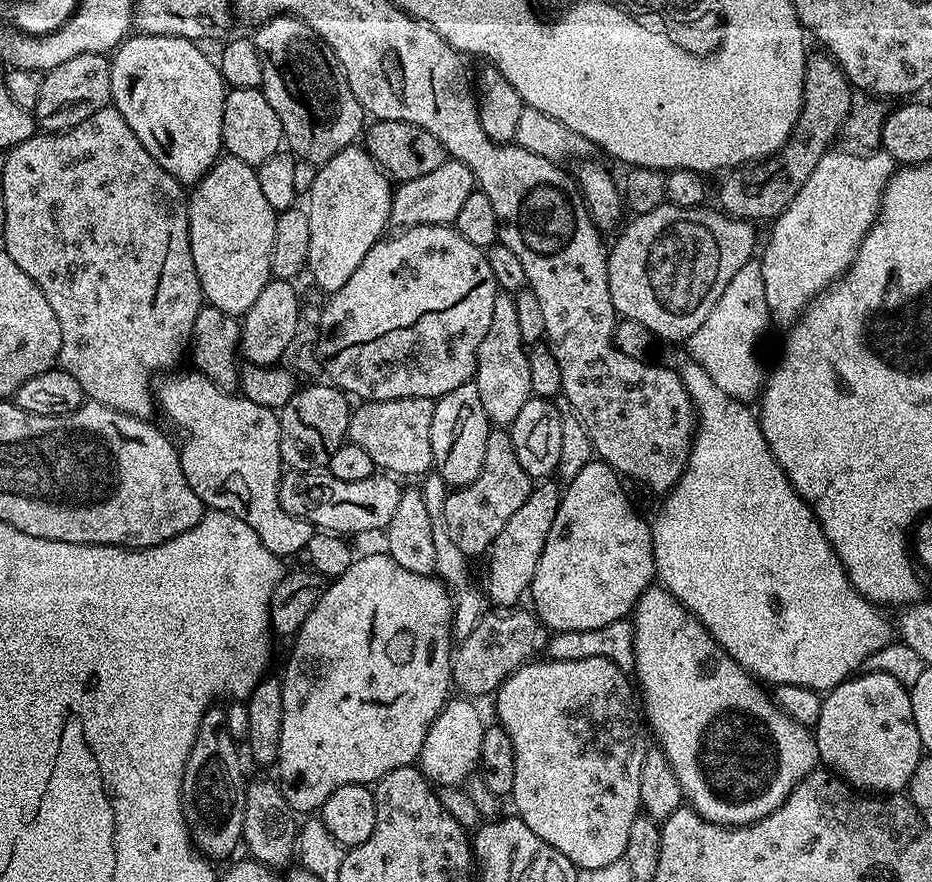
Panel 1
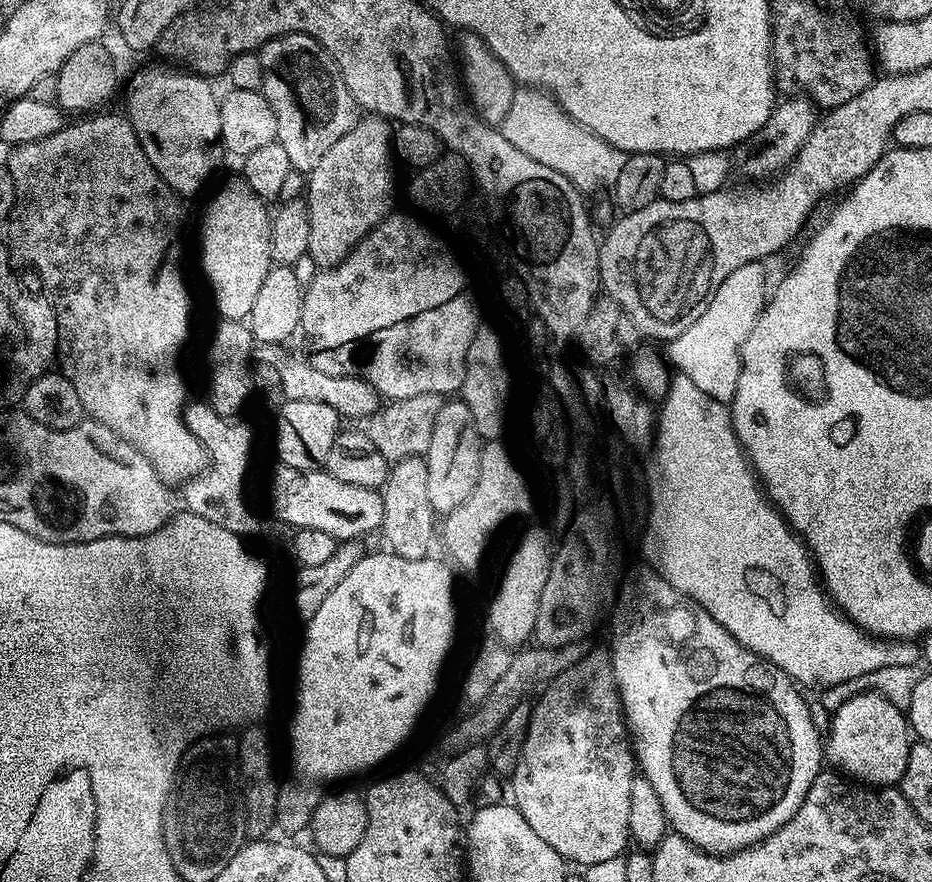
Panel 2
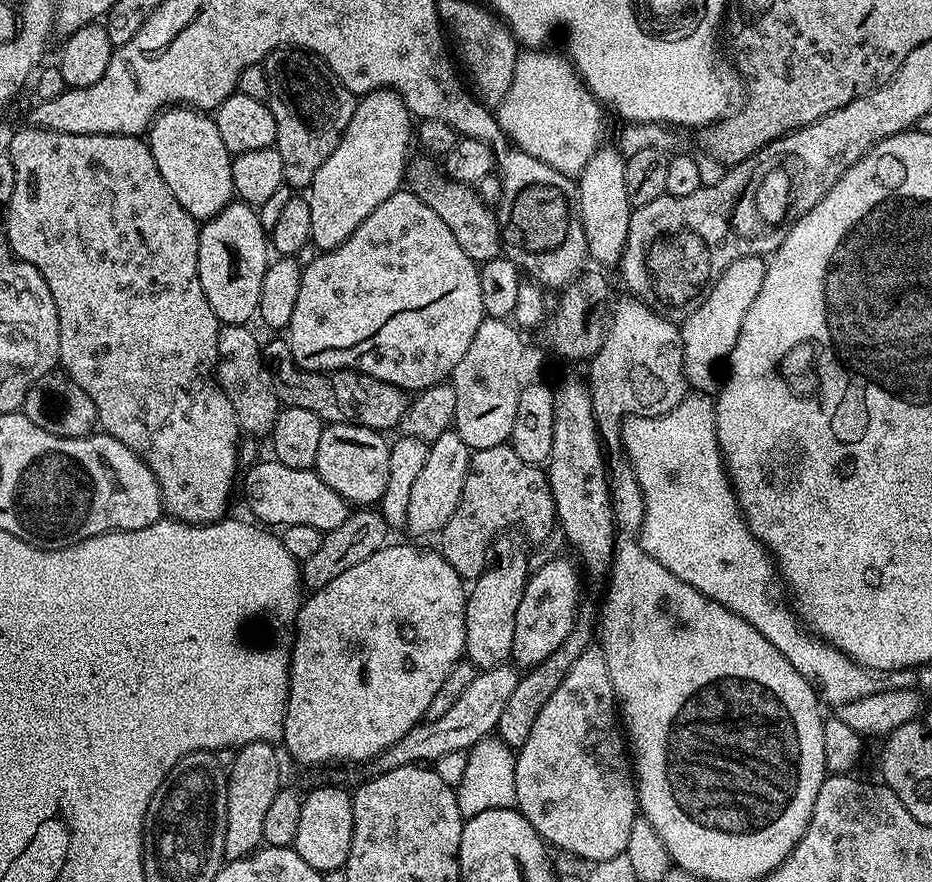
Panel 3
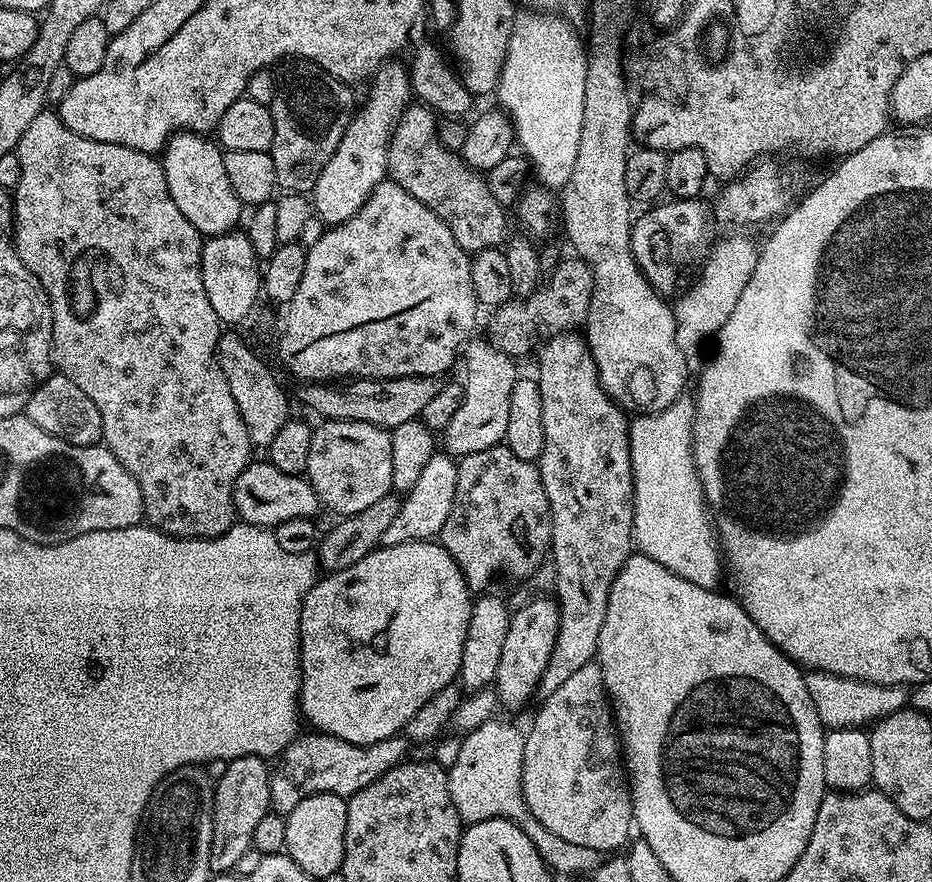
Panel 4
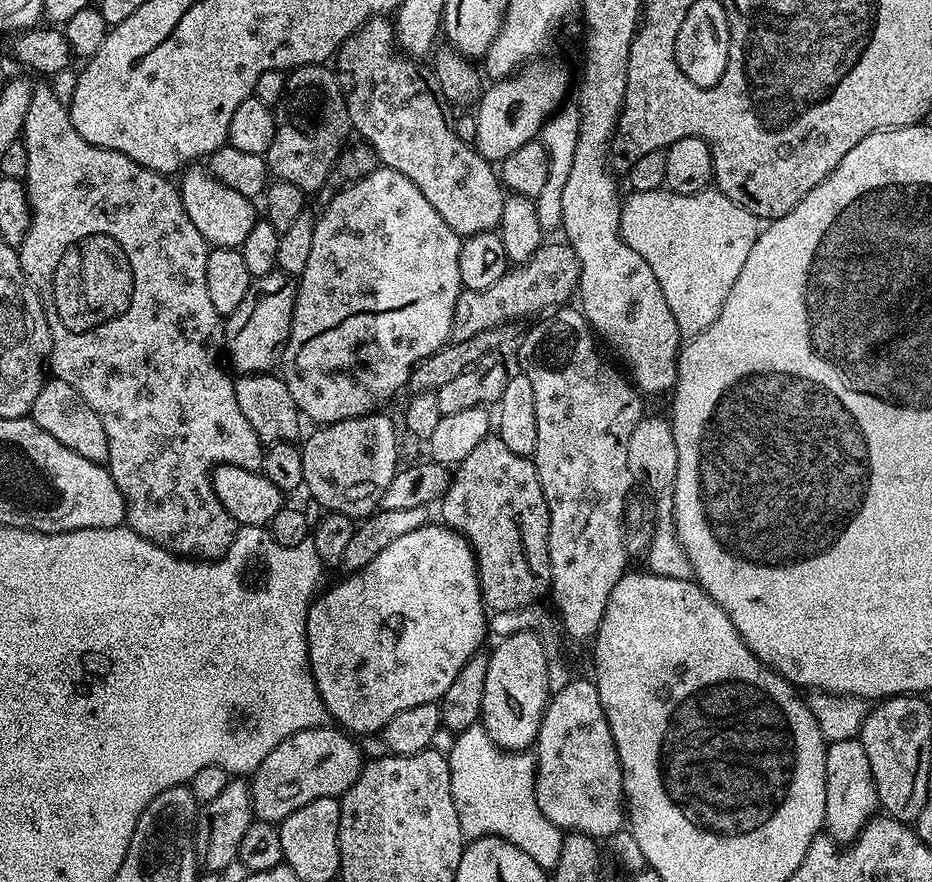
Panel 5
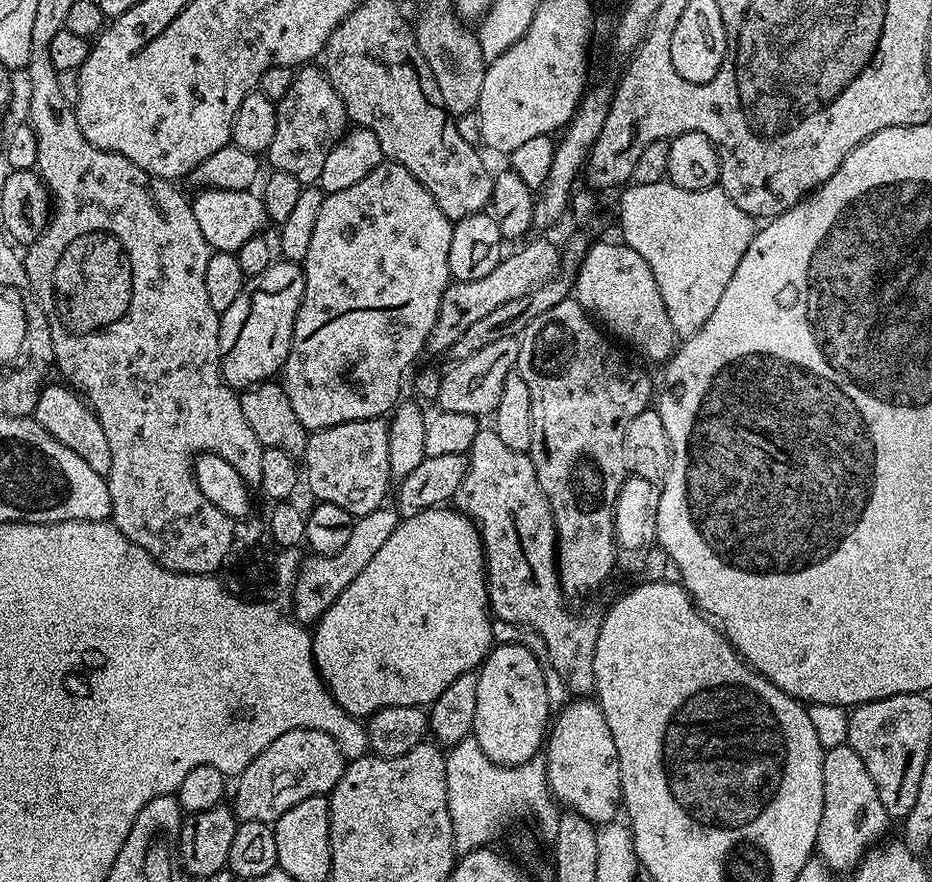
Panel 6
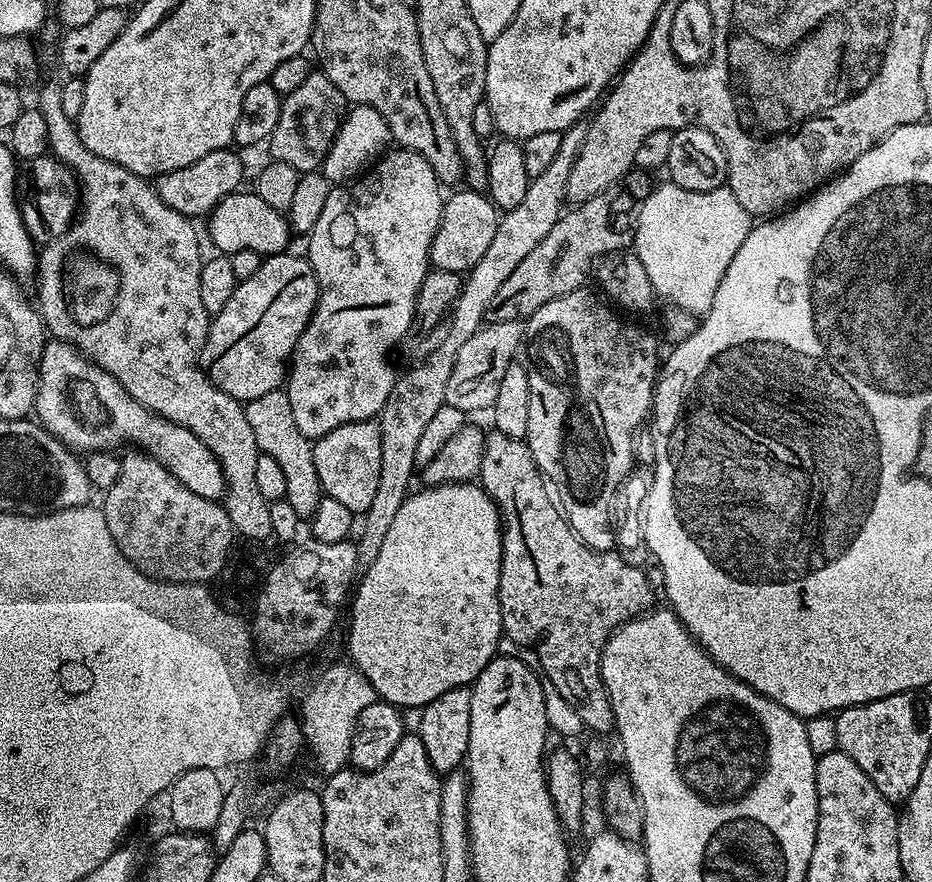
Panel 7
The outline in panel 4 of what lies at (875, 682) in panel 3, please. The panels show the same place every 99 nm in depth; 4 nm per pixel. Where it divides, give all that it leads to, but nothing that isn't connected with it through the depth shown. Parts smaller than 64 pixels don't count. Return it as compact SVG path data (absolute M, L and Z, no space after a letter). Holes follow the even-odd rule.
M691 395L680 396L661 412L640 414L629 423L628 445L632 463L632 535L634 544L643 555L654 558L666 570L694 582L694 586L719 589L722 576L722 549L713 517L704 498L698 470L692 453L692 423L696 421L696 401ZM809 671L804 681L814 698L814 710L818 710L818 718L825 729L834 728L864 728L883 716L897 712L899 708L905 707L910 700L910 692L902 684L867 684L864 680L851 680L845 676L836 676L832 672Z

